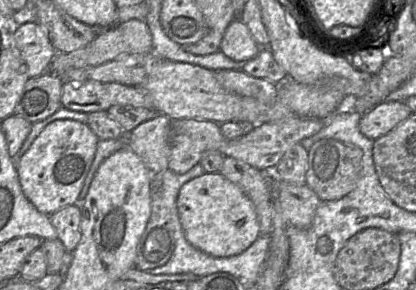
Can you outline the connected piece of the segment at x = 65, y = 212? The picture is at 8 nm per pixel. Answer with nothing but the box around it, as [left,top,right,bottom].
[49,205,81,252]

